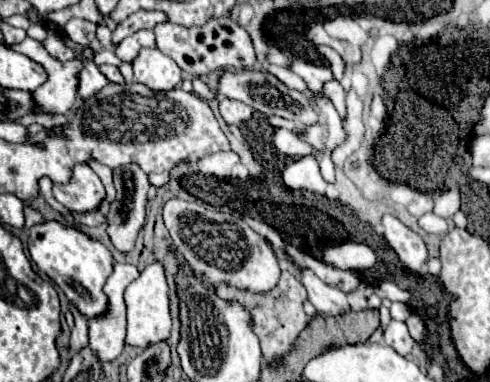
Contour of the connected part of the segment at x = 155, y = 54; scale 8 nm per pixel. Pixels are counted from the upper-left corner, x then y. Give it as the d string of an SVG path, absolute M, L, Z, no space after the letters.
M142 49L136 61L132 61L132 67L136 81L154 91L176 89L182 81L182 69L160 49Z

